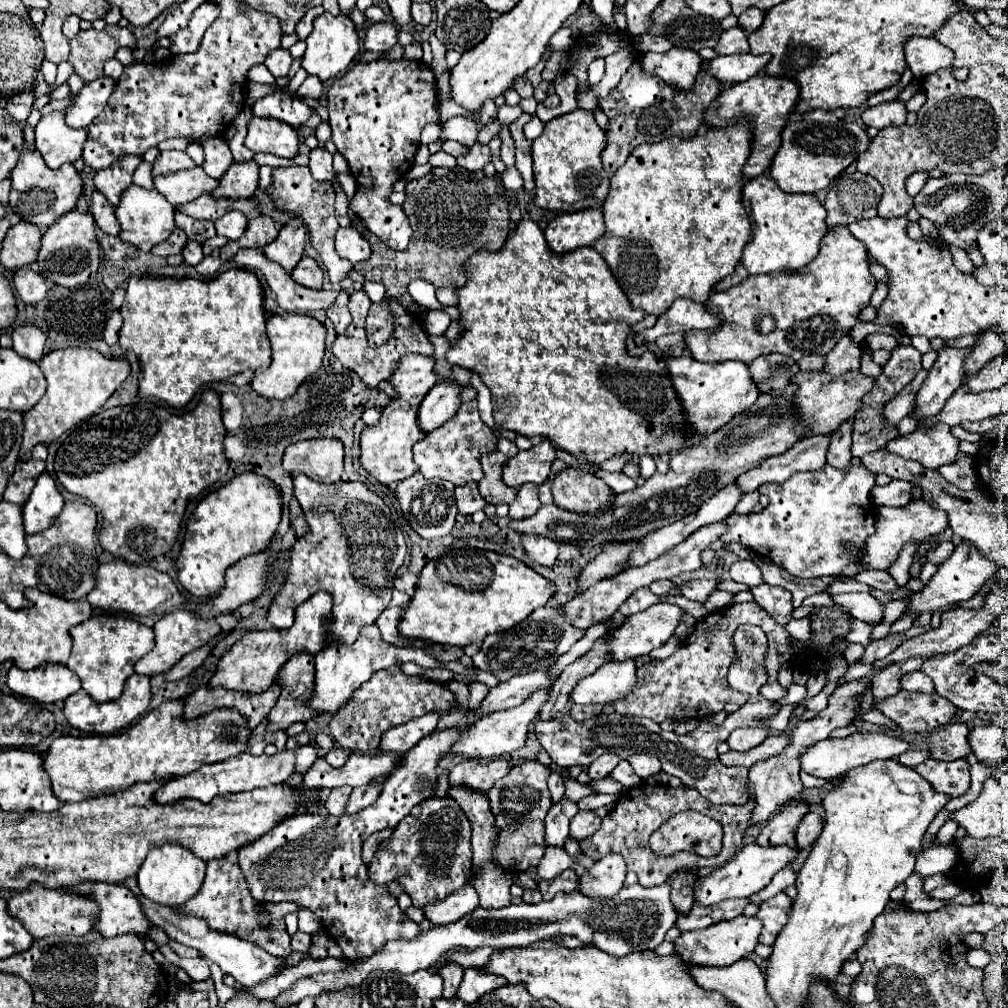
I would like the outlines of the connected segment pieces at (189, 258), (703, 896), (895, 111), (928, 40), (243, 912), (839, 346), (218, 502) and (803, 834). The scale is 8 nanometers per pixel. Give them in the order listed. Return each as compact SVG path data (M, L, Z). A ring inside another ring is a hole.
M188 241L186 247L182 249L182 257L184 257L184 261L186 261L188 265L198 265L198 263L204 259L204 255L202 255L202 245L196 243L196 241Z
M750 843L734 859L730 859L724 867L716 869L714 873L706 877L700 877L696 881L694 899L702 905L714 905L730 897L750 897L762 891L780 869L792 865L796 857L798 857L798 847L760 847L756 843Z
M890 101L890 103L882 103L876 107L868 107L862 113L862 121L868 127L876 127L876 129L884 129L884 127L900 127L906 123L906 107L900 101Z
M914 37L904 43L906 63L912 69L916 79L924 79L926 75L952 65L954 53L938 43L934 37Z
M220 857L220 859L208 861L208 871L206 871L206 879L202 883L202 889L188 903L184 903L180 907L180 911L196 915L196 917L204 917L204 919L208 919L208 925L212 929L234 933L240 939L260 945L262 949L266 949L272 955L280 955L280 957L290 955L292 947L290 947L290 935L284 931L284 927L286 927L284 919L272 919L270 915L266 915L258 907L260 907L260 903L256 899L252 899L240 867L234 861L230 861L228 857ZM258 915L266 915L272 925L268 929L262 929L256 921Z
M848 329L840 339L840 343L836 343L836 347L826 355L822 371L832 375L844 375L860 367L860 357L862 357L862 343L852 341L850 329Z
M242 473L220 489L208 493L186 525L184 543L176 559L178 581L196 597L210 597L224 589L224 571L238 559L264 551L280 523L280 489L262 475Z
M806 813L800 821L800 827L796 827L796 843L806 849L810 847L822 831L822 817L818 813Z

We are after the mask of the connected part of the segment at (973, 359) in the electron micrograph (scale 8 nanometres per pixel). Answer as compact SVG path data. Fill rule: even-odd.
M984 331L978 335L978 341L970 353L970 357L966 359L966 373L968 375L976 375L976 371L980 371L992 357L1004 353L1004 341L998 333L994 331Z

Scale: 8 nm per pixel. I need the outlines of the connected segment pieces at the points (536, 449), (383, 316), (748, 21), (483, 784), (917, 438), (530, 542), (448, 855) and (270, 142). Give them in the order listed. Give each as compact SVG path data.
M542 441L528 451L520 451L504 467L504 483L518 489L524 483L544 485L550 479L550 469L556 459L556 449L550 441Z
M380 301L374 303L368 311L368 319L366 319L366 333L368 333L368 343L370 347L380 347L382 343L386 343L386 339L392 335L392 327L394 327L394 317L386 307L388 303Z
M756 7L744 11L744 13L738 17L738 25L740 25L746 33L756 31L756 29L762 25L762 21L764 21L764 11L760 11L760 9L756 9Z
M488 759L488 761L460 761L448 775L450 787L472 787L478 793L486 793L498 779L508 775L512 763L504 759Z
M940 423L934 425L930 431L918 429L906 437L898 437L892 443L888 443L886 449L894 455L918 461L924 467L936 471L942 465L956 461L958 439L952 437L950 429L944 423Z
M522 535L522 545L532 561L540 565L554 565L558 559L558 543L540 535Z
M432 797L416 805L408 819L402 819L396 825L392 837L380 843L372 865L368 865L368 877L374 883L398 881L412 897L412 905L422 909L426 903L444 899L452 891L460 889L466 883L470 863L470 823L464 811L450 797Z
M252 117L244 145L254 153L272 153L286 159L298 155L296 129L288 127L288 123L280 123L280 119Z

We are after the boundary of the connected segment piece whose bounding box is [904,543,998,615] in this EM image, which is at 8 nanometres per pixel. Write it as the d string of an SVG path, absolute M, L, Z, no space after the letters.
M962 543L942 565L938 565L938 571L934 573L934 577L928 581L928 585L922 591L910 593L908 597L904 597L904 601L906 601L904 611L914 613L914 615L922 615L922 613L934 615L942 607L948 607L952 603L960 603L960 601L974 597L980 591L980 587L986 583L986 579L992 577L996 571L998 571L996 563L990 563L990 559L984 559L978 553L978 549L972 547L970 543Z

